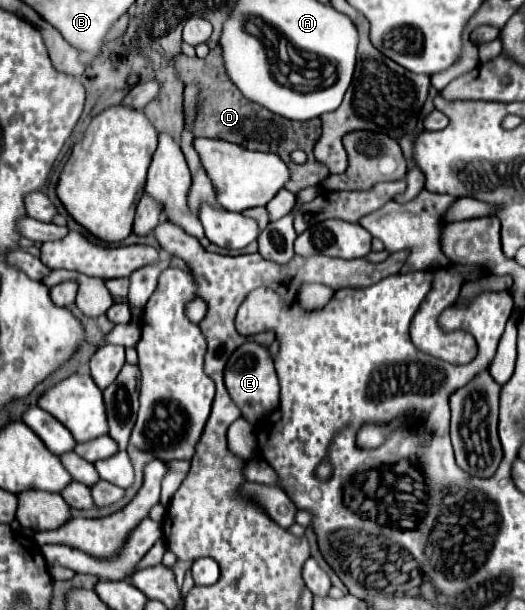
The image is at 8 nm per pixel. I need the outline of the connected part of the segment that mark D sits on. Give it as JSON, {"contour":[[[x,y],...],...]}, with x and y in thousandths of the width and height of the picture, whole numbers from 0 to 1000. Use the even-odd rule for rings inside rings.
{"contour":[[[410,77],[398,84],[390,97],[379,93],[352,93],[349,87],[333,93],[333,116],[337,126],[352,139],[371,139],[379,146],[375,159],[375,189],[368,195],[364,215],[371,225],[406,225],[406,228],[432,228],[436,234],[451,234],[467,244],[478,248],[505,248],[505,251],[528,251],[547,274],[554,274],[554,290],[543,303],[547,313],[570,316],[581,307],[608,303],[615,290],[627,287],[623,274],[611,274],[611,267],[600,264],[596,257],[596,241],[611,221],[611,198],[608,195],[589,195],[589,198],[554,198],[539,195],[535,189],[524,189],[509,182],[505,175],[478,169],[459,156],[459,149],[432,130],[432,120],[425,116],[425,100],[421,100],[421,77]],[[558,244],[577,244],[585,251],[585,267],[581,270],[562,270],[550,261],[550,251]]]}

